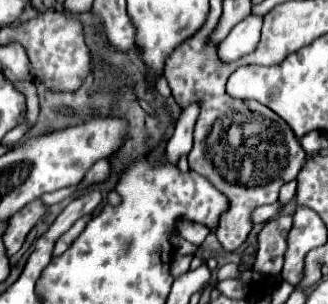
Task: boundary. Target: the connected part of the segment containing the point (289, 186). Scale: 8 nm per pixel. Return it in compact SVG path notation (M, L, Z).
M293 180L293 182L287 182L283 188L281 188L281 194L279 194L279 204L281 204L281 210L293 200L293 196L295 196L295 186L297 186L297 182Z

